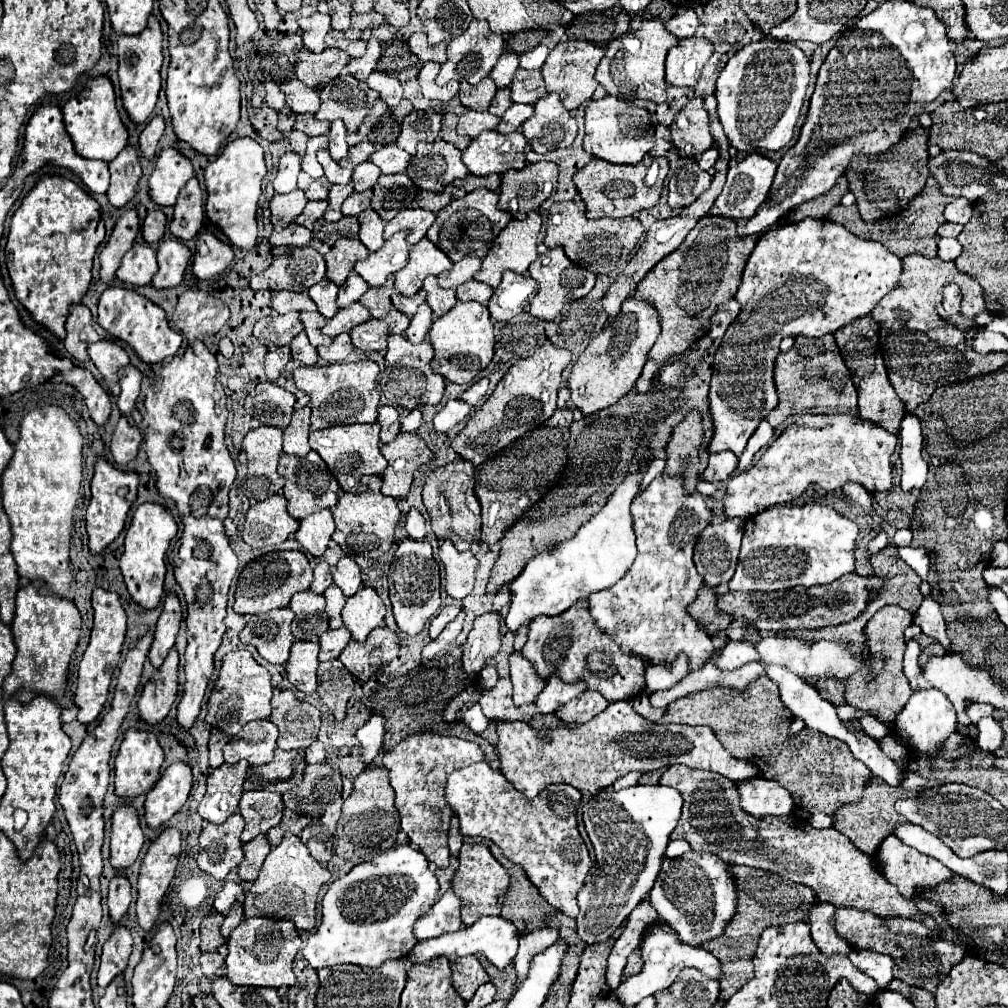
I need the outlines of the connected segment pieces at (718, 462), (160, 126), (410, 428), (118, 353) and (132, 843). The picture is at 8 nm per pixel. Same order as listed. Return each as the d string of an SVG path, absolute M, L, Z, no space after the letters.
M730 452L710 454L710 462L708 462L708 468L702 474L702 480L706 480L706 482L728 480L732 476L732 472L736 470L736 462L738 462L738 458Z
M154 116L146 124L146 128L142 130L142 134L140 134L140 144L138 146L140 146L140 154L144 158L152 160L156 156L156 144L158 144L162 132L164 132L164 118L162 116Z
M414 408L408 416L402 418L402 426L400 426L400 432L416 432L418 426L422 424L422 414L418 408Z
M100 340L90 346L88 350L90 360L96 364L98 372L104 378L104 384L112 392L112 396L120 394L120 384L118 384L118 370L126 368L130 364L128 354L118 346L112 344L110 340Z
M120 806L112 816L112 836L110 836L110 864L118 872L130 868L144 844L144 834L138 824L136 808Z

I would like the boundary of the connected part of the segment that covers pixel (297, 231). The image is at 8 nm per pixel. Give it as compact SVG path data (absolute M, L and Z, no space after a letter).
M290 224L282 230L274 230L270 234L270 244L272 246L306 246L312 240L312 232L306 230L304 226Z

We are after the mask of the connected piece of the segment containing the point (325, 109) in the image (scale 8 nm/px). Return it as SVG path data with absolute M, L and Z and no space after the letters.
M340 74L334 82L320 90L322 106L314 114L318 120L344 120L348 132L354 132L368 114L370 106L378 100L378 94L368 88L366 82L358 82L350 74Z

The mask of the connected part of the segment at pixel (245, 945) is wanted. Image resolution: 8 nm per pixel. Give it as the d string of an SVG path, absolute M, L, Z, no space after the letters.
M246 918L230 934L226 956L226 978L236 986L294 986L296 976L292 972L294 956L300 948L300 936L290 920L270 918Z

